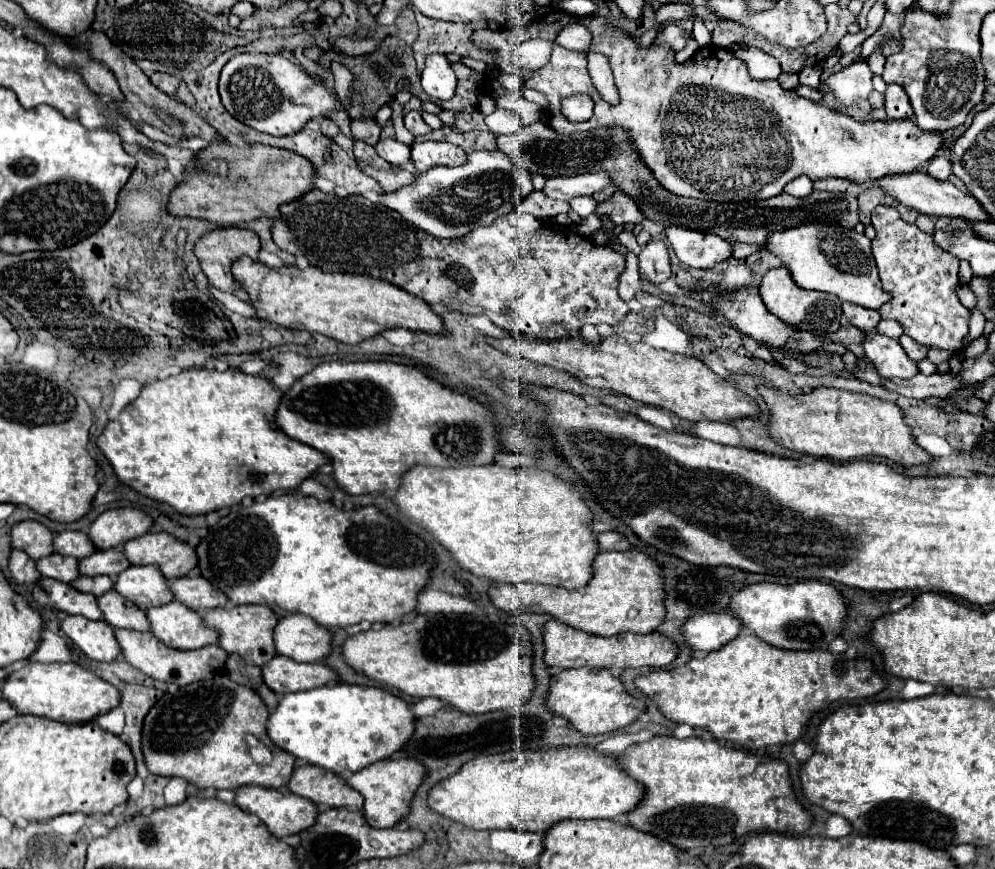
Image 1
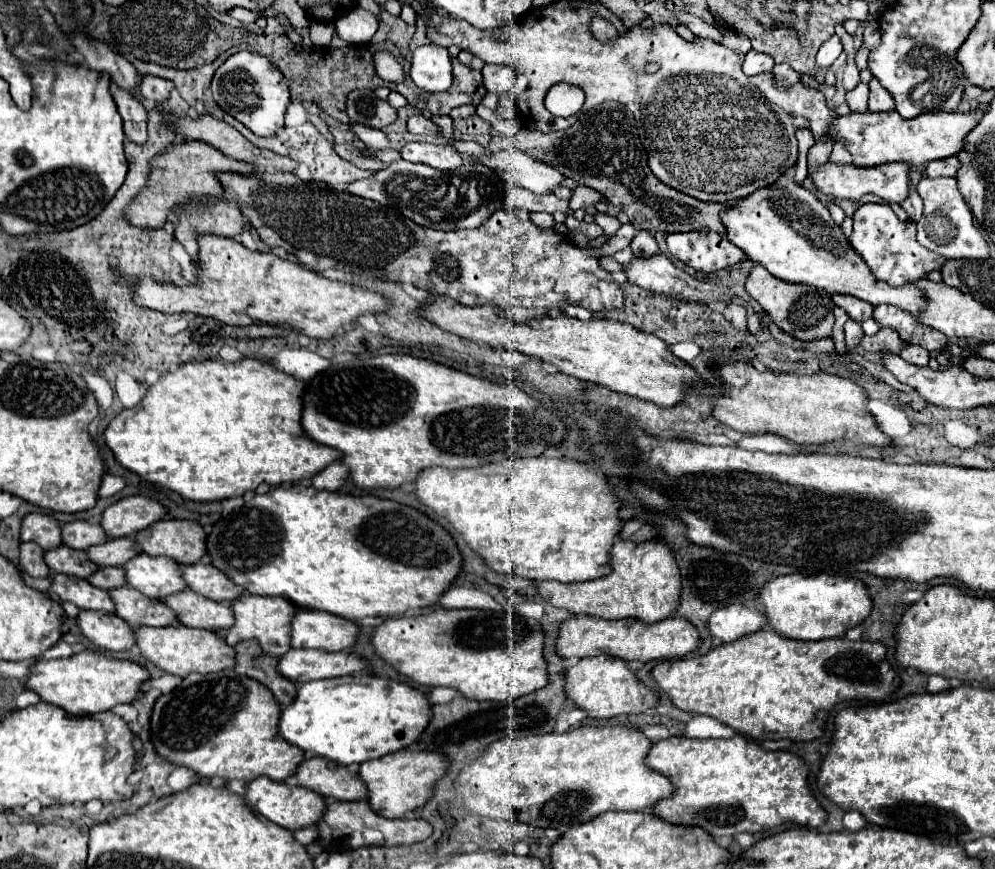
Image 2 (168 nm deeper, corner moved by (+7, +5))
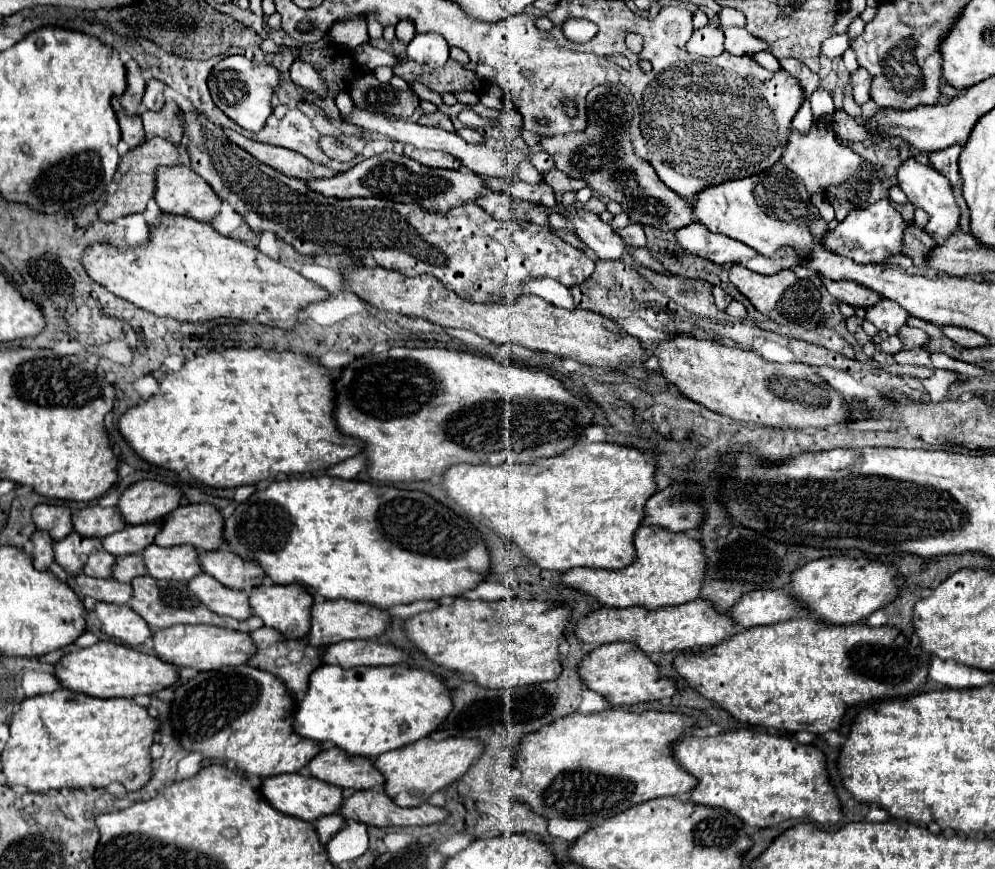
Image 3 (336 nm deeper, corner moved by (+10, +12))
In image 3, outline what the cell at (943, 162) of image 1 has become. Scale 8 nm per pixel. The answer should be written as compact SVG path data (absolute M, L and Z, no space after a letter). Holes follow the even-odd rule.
M957 144L957 146L951 146L949 150L939 150L939 152L931 152L931 154L929 154L929 160L931 160L933 168L935 168L937 172L941 172L941 174L949 180L949 184L953 184L953 186L961 180L961 176L959 176L959 166L957 166L961 148L963 148L963 146Z

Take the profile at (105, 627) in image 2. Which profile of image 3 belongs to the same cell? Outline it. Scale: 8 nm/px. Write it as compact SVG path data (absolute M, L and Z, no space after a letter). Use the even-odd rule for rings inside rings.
M99 602L95 612L97 618L101 620L101 630L107 636L119 638L127 646L135 648L153 636L149 624L145 624L145 620L141 620L141 616L137 616L137 612L129 608L129 604L117 606L117 604Z

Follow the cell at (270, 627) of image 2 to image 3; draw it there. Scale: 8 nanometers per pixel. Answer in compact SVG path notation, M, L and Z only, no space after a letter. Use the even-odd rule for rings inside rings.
M273 582L261 584L257 588L253 588L251 592L251 608L253 614L263 618L265 626L279 630L285 638L303 638L309 634L309 612L313 606L313 596L309 594L309 590L301 584L291 584L291 586L279 586Z

